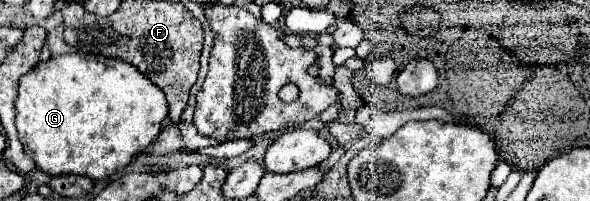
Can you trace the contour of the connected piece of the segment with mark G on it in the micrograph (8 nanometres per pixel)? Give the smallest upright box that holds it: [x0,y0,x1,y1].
[16,51,168,179]

